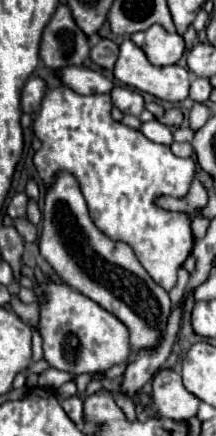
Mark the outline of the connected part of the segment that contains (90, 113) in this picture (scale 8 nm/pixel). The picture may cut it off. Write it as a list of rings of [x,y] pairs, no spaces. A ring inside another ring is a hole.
[[[69,86],[49,90],[35,120],[35,134],[43,146],[33,162],[47,184],[59,172],[75,176],[97,228],[113,240],[127,242],[147,274],[161,288],[171,290],[177,282],[177,270],[193,248],[191,214],[163,210],[153,202],[161,194],[187,196],[197,164],[193,158],[175,156],[169,146],[147,140],[139,130],[115,122],[111,106],[109,94],[83,96]]]

